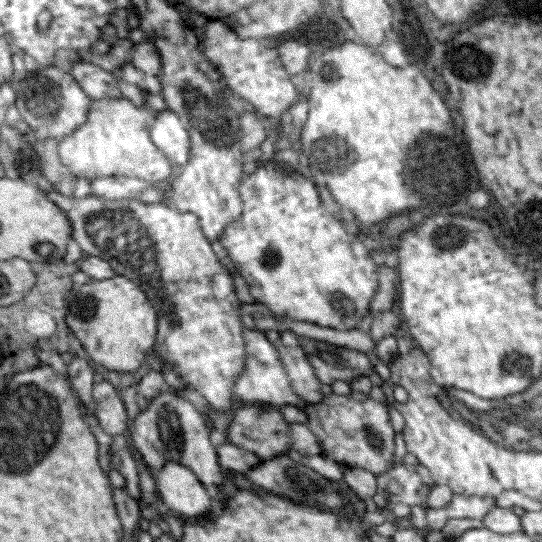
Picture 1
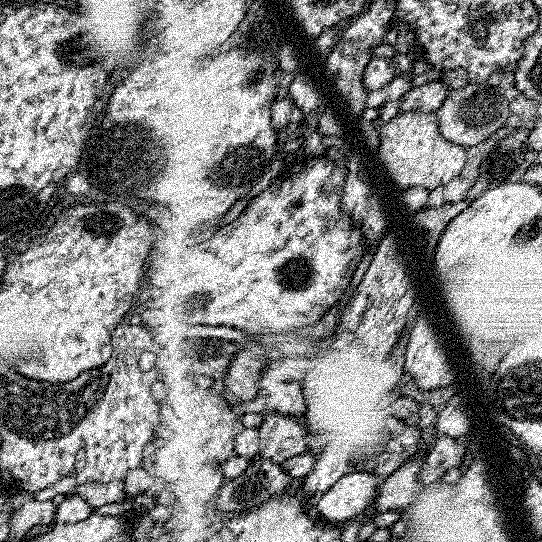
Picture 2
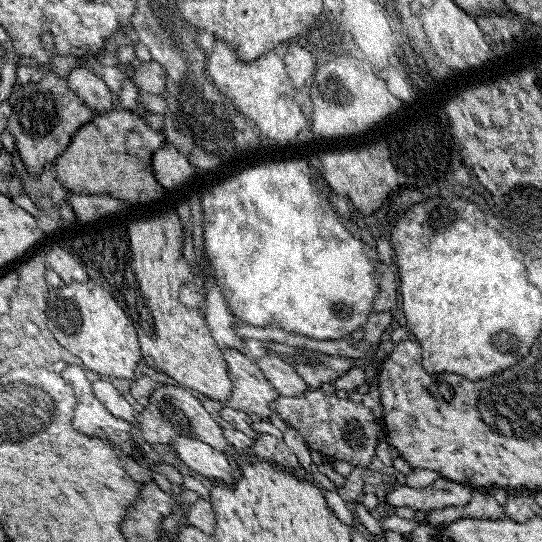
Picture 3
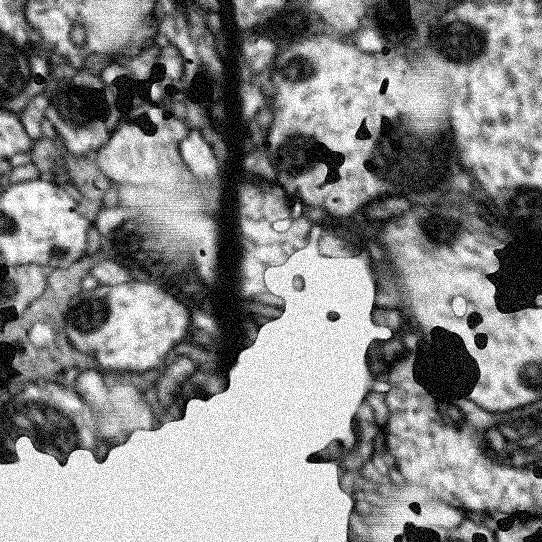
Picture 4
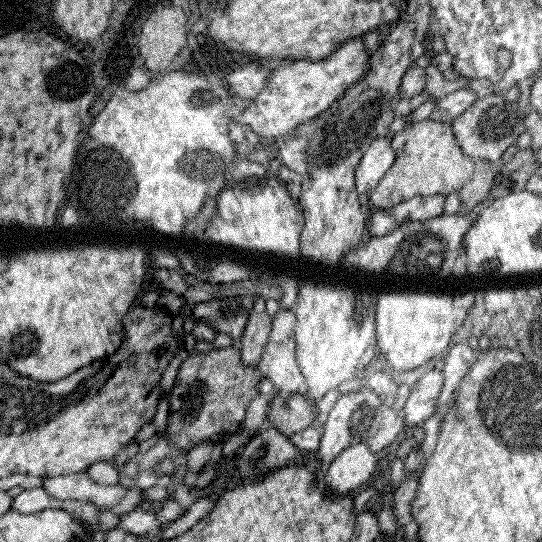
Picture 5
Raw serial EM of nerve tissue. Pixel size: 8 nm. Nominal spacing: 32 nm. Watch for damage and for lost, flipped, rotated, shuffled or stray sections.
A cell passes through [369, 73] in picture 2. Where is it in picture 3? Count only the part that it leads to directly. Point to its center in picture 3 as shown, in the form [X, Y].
[151, 78]

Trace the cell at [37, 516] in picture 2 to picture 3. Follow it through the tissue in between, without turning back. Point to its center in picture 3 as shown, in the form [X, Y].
[521, 509]

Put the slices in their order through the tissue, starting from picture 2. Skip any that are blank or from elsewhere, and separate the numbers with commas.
2, 1, 5, 4, 3

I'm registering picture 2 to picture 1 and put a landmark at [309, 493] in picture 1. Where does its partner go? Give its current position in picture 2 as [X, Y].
[250, 493]

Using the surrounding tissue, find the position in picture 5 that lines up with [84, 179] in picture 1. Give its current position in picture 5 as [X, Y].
[447, 196]

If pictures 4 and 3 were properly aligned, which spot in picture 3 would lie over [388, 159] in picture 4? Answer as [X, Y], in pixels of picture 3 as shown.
[402, 147]

